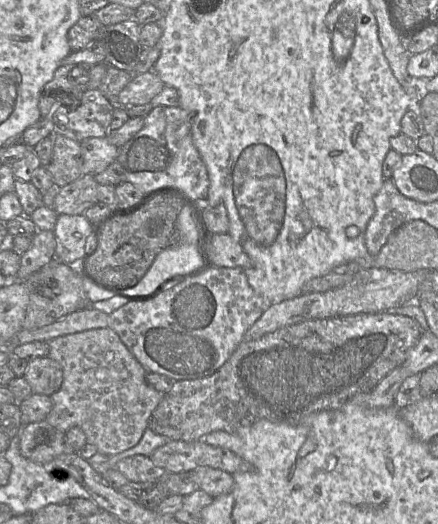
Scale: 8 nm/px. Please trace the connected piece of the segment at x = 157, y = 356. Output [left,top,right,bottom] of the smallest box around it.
[109,268,267,381]

